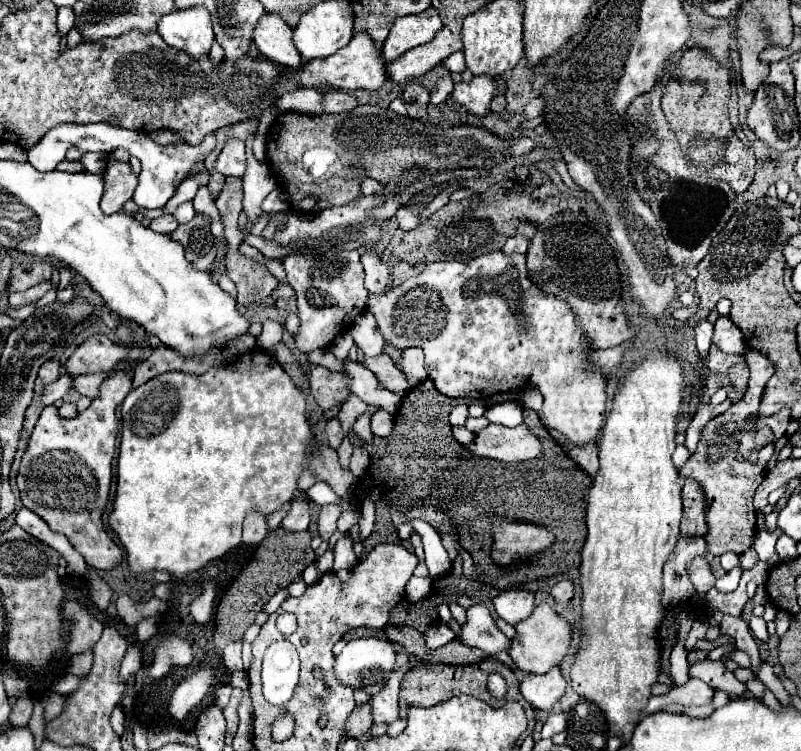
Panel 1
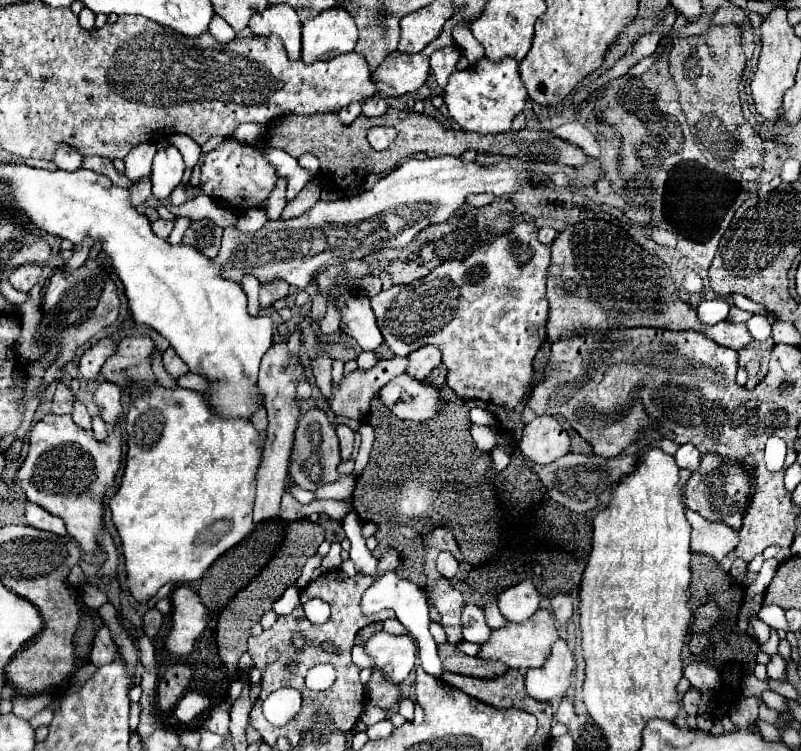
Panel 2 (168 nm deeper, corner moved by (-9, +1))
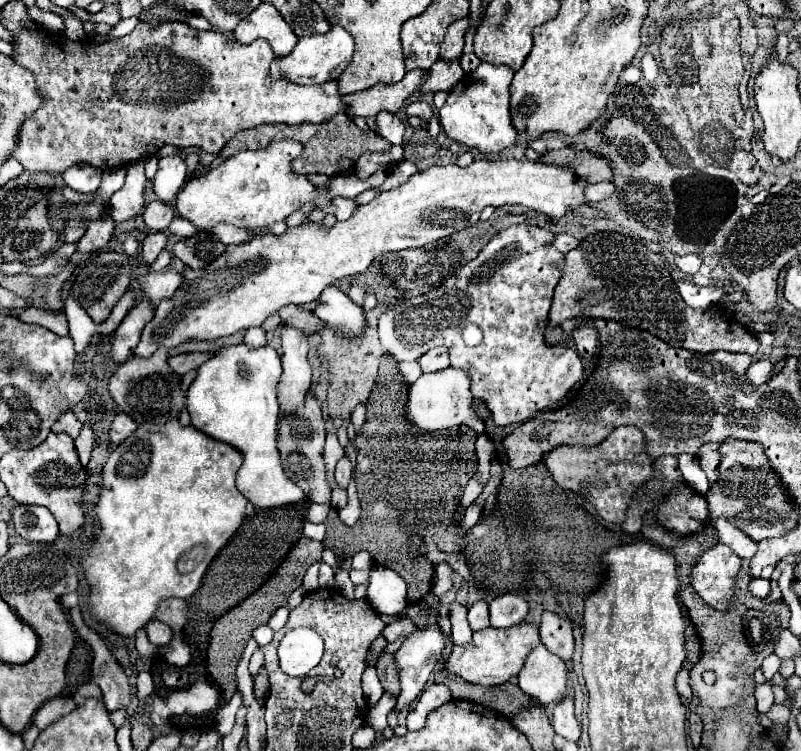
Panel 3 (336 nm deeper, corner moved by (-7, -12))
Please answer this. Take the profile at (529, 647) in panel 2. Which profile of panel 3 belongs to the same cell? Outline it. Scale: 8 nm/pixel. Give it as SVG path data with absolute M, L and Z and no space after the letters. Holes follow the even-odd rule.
M519 624L511 628L493 628L487 626L479 632L473 634L473 644L467 648L463 646L453 646L451 658L445 662L445 668L463 680L469 680L473 684L483 684L483 686L497 686L507 682L509 678L517 676L525 664L527 654L539 646L539 628L535 624Z

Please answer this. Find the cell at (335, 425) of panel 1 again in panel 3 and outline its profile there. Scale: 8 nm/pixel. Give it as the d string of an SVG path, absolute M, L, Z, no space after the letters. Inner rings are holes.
M343 456L339 462L337 462L337 468L335 468L335 480L341 488L347 488L349 484L349 478L351 478L351 472L353 472L353 466L351 466L351 460L349 456Z

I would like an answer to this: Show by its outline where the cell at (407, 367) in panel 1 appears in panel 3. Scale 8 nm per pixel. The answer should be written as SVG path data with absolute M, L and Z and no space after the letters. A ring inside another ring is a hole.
M431 348L421 360L419 360L421 372L429 374L429 372L439 372L443 368L449 368L449 360L447 360L447 348Z

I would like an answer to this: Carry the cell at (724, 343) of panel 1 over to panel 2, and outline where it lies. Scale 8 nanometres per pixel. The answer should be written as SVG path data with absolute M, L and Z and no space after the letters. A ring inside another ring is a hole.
M609 207L609 213L601 213L593 219L581 219L575 225L565 227L551 245L551 267L547 279L547 299L549 299L549 321L547 335L555 343L567 331L587 331L587 329L623 329L623 327L661 327L673 331L699 331L715 343L731 349L747 347L753 337L747 325L735 325L731 321L721 321L717 325L707 325L697 319L697 307L685 303L679 295L679 289L671 277L671 269L679 269L679 259L683 255L677 249L665 249L665 257L659 253L649 253L639 245L629 233L629 219L623 211Z

